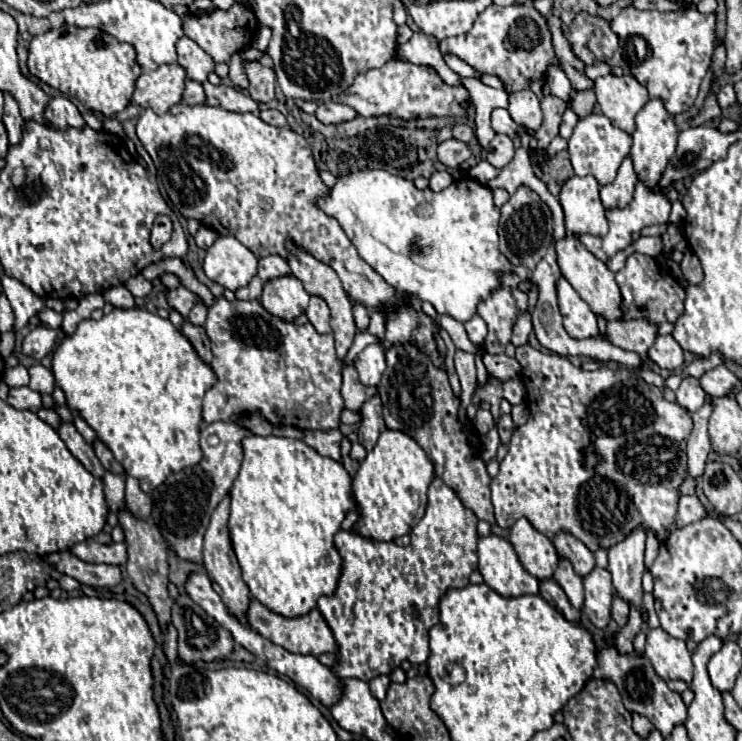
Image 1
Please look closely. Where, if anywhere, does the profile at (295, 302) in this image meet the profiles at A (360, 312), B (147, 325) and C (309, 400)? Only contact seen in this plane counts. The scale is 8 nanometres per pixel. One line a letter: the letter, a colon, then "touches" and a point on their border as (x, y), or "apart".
A: apart
B: apart
C: touches (272, 313)

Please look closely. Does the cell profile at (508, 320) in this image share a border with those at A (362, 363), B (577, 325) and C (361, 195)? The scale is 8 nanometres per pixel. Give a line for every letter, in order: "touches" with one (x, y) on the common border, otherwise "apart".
A: apart
B: apart
C: touches (494, 288)

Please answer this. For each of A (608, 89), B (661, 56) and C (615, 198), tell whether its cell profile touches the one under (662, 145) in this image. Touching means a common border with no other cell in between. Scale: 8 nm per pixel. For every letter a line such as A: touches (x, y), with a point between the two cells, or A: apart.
A: touches (636, 114)
B: touches (664, 105)
C: touches (633, 167)

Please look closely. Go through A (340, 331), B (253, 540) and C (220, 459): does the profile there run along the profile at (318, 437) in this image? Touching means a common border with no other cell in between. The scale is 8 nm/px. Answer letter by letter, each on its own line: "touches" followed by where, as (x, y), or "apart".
A: apart
B: touches (320, 453)
C: apart

